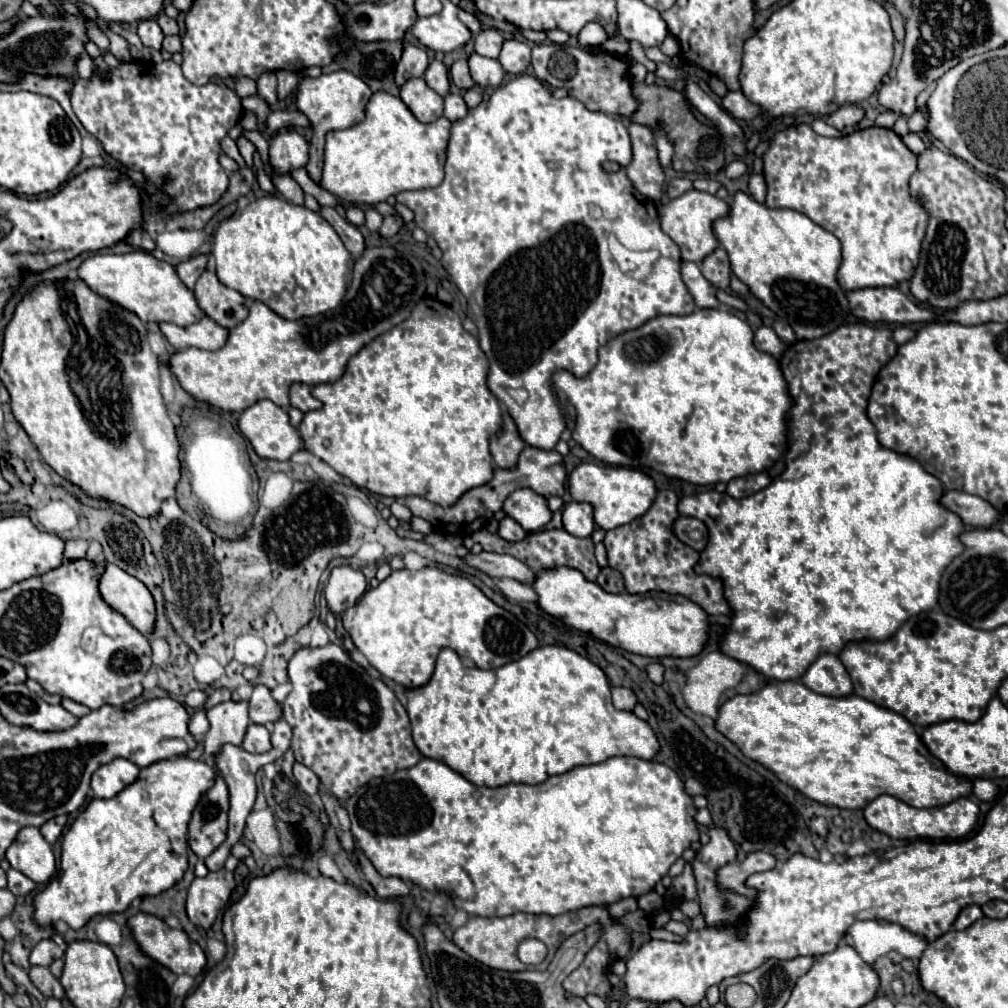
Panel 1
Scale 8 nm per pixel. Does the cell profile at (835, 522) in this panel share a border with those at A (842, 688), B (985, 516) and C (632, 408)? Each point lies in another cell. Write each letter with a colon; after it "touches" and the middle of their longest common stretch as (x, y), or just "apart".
A: touches (816, 659)
B: touches (951, 510)
C: touches (791, 406)

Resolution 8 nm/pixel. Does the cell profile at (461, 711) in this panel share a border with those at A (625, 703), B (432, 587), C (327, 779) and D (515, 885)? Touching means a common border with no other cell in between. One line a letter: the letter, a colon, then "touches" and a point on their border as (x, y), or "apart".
A: touches (614, 705)
B: touches (434, 666)
C: touches (411, 734)
D: touches (530, 783)

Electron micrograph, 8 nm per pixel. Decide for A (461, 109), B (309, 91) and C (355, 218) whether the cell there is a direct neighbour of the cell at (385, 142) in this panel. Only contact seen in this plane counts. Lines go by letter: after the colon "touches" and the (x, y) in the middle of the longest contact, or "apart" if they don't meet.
A: touches (447, 118)
B: touches (340, 129)
C: touches (356, 204)

